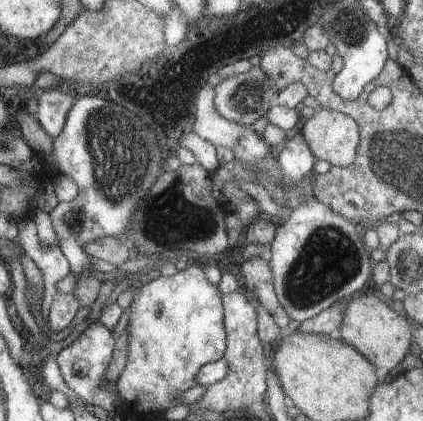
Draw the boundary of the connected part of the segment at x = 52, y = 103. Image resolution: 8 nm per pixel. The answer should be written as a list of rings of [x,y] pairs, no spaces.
[[[56,87],[38,93],[38,111],[34,115],[51,138],[57,137],[63,130],[68,112],[76,98],[76,93],[67,94],[58,91]]]

